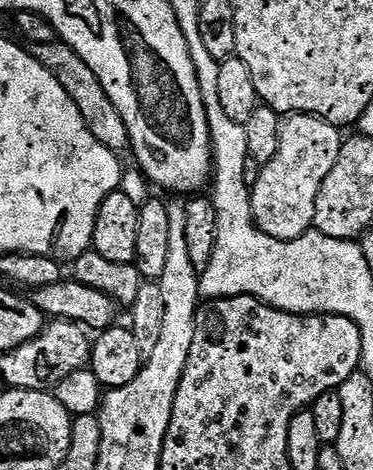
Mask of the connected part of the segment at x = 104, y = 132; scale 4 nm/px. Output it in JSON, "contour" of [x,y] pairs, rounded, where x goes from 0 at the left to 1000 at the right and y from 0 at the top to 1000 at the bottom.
{"contour":[[[158,83],[88,96],[86,109],[91,121],[145,160],[150,174],[161,174],[161,183],[172,183],[182,209],[193,209],[193,217],[204,217],[204,234],[214,234],[214,251],[225,251],[236,277],[247,277],[257,302],[290,311],[290,319],[300,319],[308,328],[340,321],[349,315],[343,268],[332,268],[332,251],[322,251],[322,234],[311,234],[311,226],[300,226],[300,209],[290,209],[290,200],[279,200],[279,183],[268,183],[268,166],[257,166],[257,157],[247,157],[236,132],[225,132],[225,123],[214,123],[214,115],[204,115],[204,106],[193,106],[193,98],[166,91]]]}

